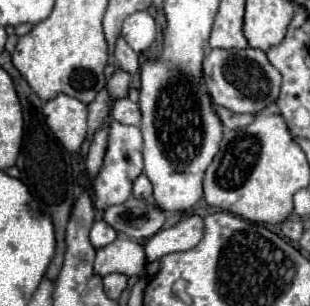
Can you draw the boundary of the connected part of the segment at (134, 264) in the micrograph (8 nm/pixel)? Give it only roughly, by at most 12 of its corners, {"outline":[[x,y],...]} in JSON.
{"outline":[[128,237],[96,251],[94,271],[146,277],[144,247]]}

